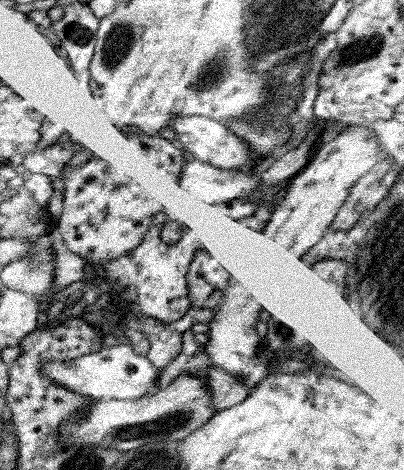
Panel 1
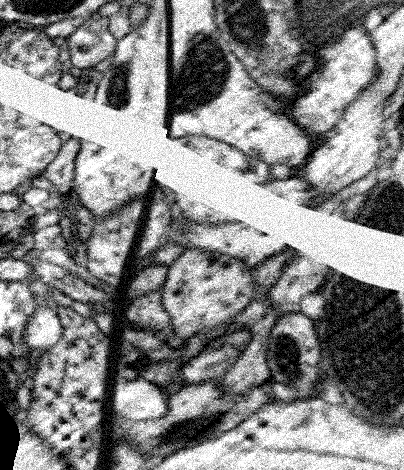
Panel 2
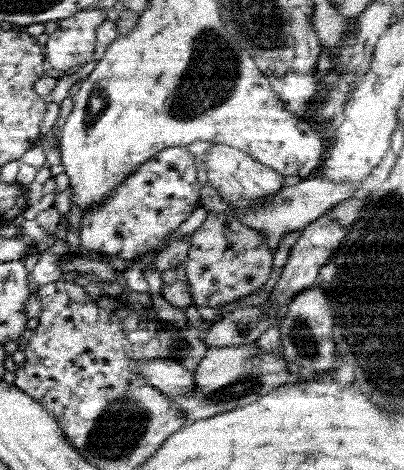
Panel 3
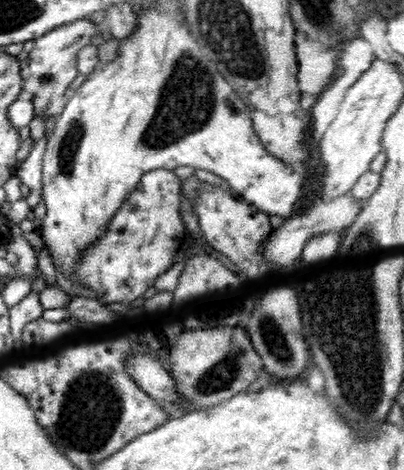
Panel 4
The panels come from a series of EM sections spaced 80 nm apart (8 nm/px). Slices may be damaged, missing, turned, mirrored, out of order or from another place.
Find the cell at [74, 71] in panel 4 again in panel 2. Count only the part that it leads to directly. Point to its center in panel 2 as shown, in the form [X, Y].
[93, 45]

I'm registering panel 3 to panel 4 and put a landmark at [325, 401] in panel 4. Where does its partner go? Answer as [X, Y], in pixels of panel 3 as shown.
[356, 403]

